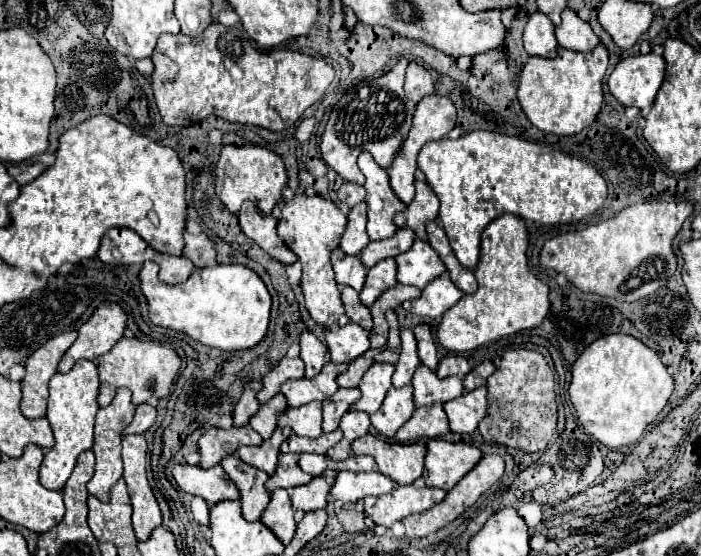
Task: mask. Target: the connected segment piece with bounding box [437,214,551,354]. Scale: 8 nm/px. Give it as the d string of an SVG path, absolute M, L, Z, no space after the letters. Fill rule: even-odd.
M499 216L483 230L479 266L473 270L479 288L475 294L463 296L457 306L447 310L437 326L437 340L443 348L455 354L469 352L525 328L537 328L549 316L549 286L529 272L527 246L529 234L525 220L517 216Z

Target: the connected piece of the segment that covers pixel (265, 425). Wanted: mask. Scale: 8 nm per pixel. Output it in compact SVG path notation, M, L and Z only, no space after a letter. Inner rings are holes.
M279 392L275 398L271 398L271 402L263 404L263 406L259 408L259 414L255 414L255 418L251 418L249 426L251 426L257 434L261 434L263 440L269 440L269 438L273 436L275 428L277 428L277 418L279 418L287 408L289 408L289 406L287 406L287 400L285 400L285 396Z

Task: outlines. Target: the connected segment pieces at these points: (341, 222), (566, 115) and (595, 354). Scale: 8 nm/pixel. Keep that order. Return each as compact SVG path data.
M297 194L293 200L285 202L283 216L277 226L277 234L297 254L299 262L303 264L301 288L305 294L305 306L311 318L323 328L329 328L333 322L339 322L341 316L345 316L341 290L339 284L335 282L331 266L331 252L339 248L345 228L347 228L347 216L339 210L339 206L331 198L307 196L307 194Z
M599 44L593 52L575 52L567 48L559 48L557 58L541 58L541 56L531 56L521 72L519 80L519 102L527 118L531 120L533 126L537 126L543 132L553 132L559 136L573 136L585 128L591 128L597 120L597 114L601 112L603 106L603 76L607 70L607 48Z
M609 334L583 350L573 364L569 396L583 430L609 448L635 446L667 406L675 380L659 354L633 336Z

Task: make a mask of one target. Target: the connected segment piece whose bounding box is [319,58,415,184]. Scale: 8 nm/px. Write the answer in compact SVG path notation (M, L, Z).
M401 58L385 76L357 82L355 86L345 90L343 98L331 110L319 146L327 166L333 168L343 180L355 184L365 182L365 176L357 166L357 156L361 152L371 152L375 162L387 170L395 154L399 152L401 144L405 142L413 124L413 110L415 110L415 104L411 104L403 92L403 78L407 64L409 60Z

